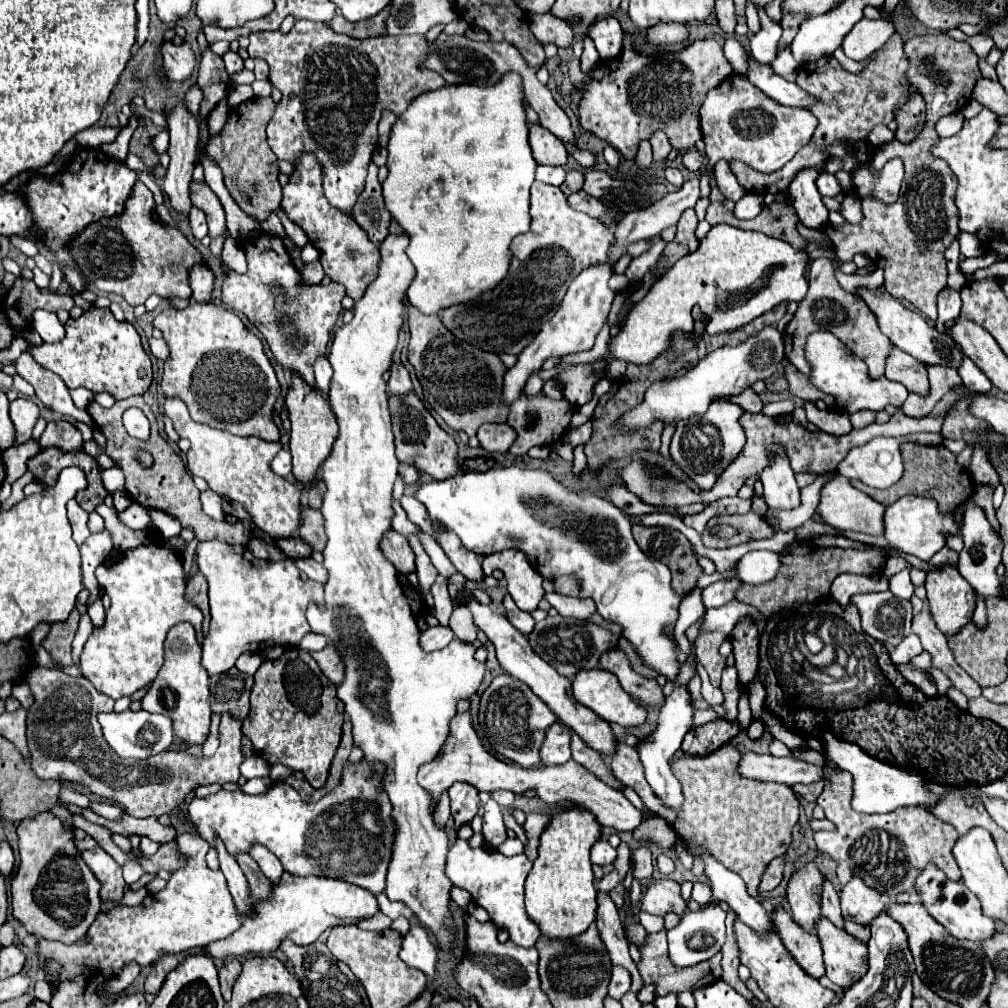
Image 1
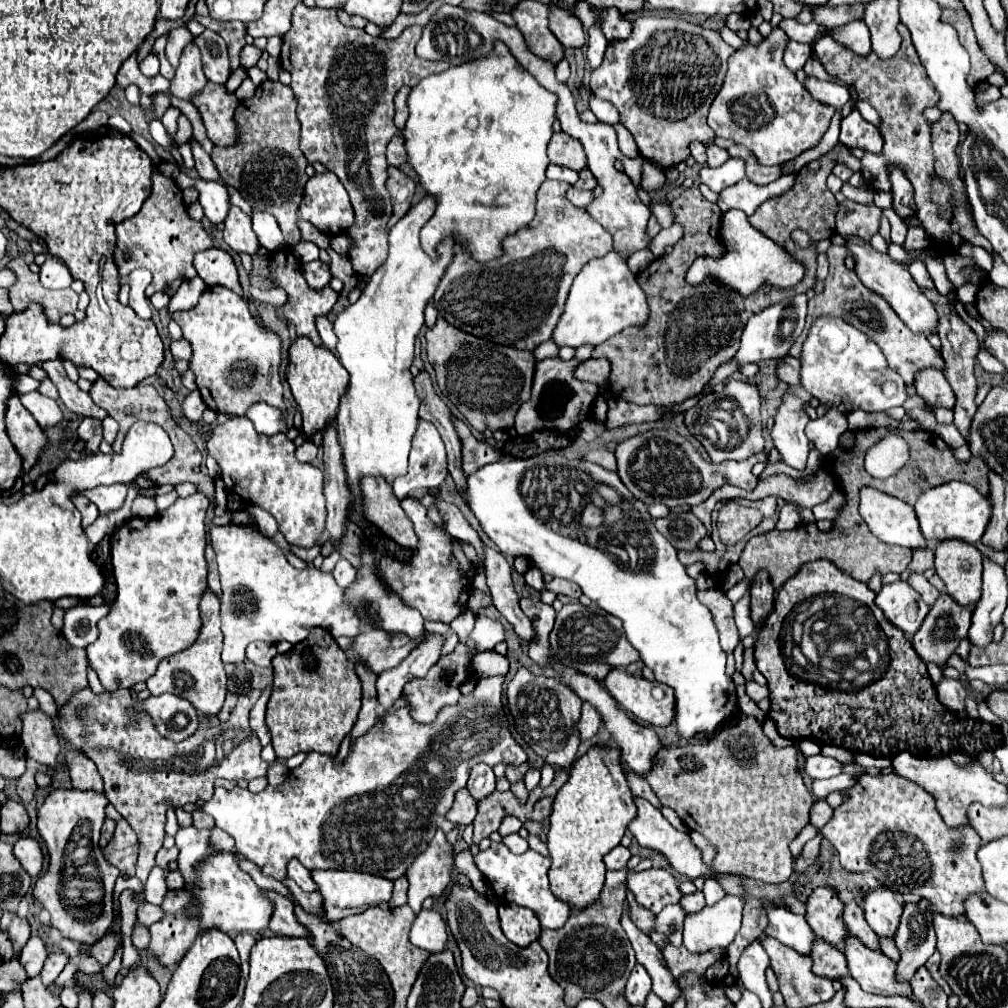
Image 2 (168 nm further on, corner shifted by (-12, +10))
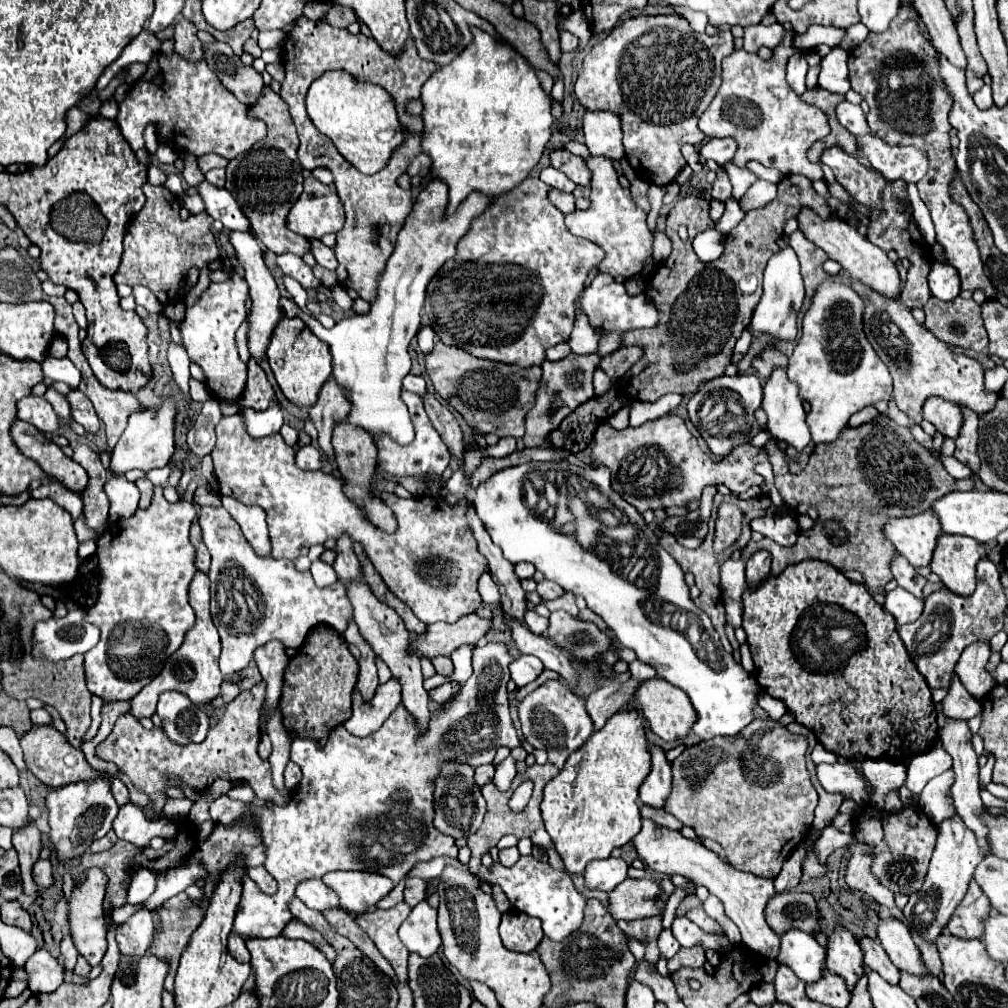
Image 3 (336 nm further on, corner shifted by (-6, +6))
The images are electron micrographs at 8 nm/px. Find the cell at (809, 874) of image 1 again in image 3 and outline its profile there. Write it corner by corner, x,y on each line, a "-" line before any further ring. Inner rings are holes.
836,925
832,935
828,937
826,967
832,969
832,973
844,977
848,989
862,975
862,969
864,969
862,951
860,951
854,935
850,931
846,931
842,925

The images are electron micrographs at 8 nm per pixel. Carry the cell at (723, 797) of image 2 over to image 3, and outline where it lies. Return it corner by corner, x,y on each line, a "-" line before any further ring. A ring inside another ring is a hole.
754,719
738,735
716,737
688,747
670,763
672,791
666,797
664,809
684,825
692,827
698,837
718,841
724,847
726,859
734,869
748,871
764,879
774,879
780,873
788,853
802,843
806,829
810,831
814,805
818,803
818,795
810,783
804,763
806,747
806,737
790,735
778,721
772,719

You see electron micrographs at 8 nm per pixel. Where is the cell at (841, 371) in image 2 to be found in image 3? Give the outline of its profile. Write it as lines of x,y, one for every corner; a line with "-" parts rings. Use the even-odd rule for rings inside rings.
826,281
826,285
820,285
816,291
810,309
804,315
802,321
802,337
790,357
788,365
788,379
798,385
798,395
802,401
808,401
812,405
810,413
806,415
806,423
810,427
812,443
834,443
838,439
838,433
846,427
850,415
856,411
876,405
878,401
890,401
892,399
892,377
888,367
880,361
880,357
874,353
872,345
866,341
866,335
862,331
862,299
850,289
850,285

